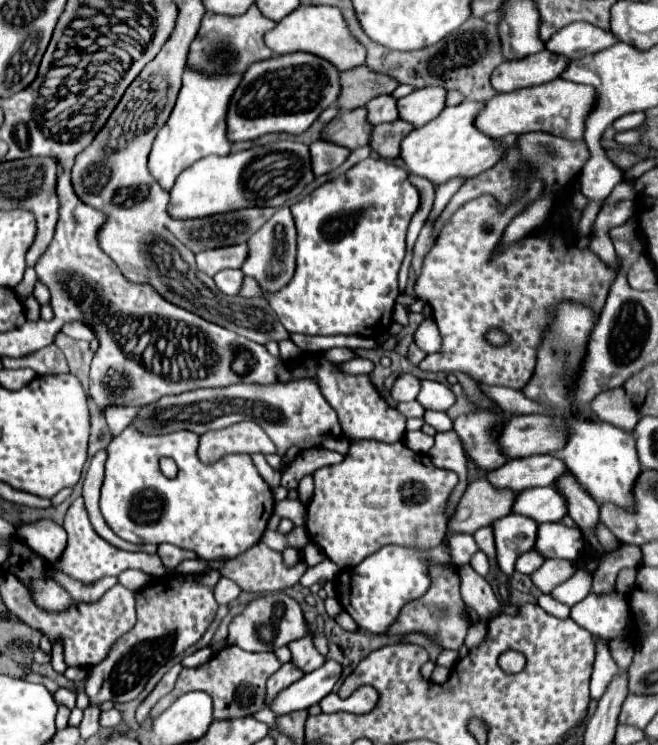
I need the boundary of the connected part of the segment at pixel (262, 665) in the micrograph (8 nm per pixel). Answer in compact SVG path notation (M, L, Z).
M225 646L219 650L209 662L197 666L197 668L183 668L175 688L163 696L153 708L151 708L151 718L157 718L173 700L179 696L191 692L191 690L201 690L207 692L213 698L213 718L215 720L233 720L233 718L245 718L253 716L265 706L265 682L271 674L275 674L281 668L279 660L275 658L273 652L245 652L237 646Z

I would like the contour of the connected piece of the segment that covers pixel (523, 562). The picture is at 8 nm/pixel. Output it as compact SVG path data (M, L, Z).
M533 548L529 552L523 552L517 562L515 562L515 570L519 570L521 574L533 574L537 568L541 568L541 564L545 562L545 558Z

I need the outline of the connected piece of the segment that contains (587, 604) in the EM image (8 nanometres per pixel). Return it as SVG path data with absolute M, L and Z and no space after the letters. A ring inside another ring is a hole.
M617 592L607 596L589 594L579 604L571 606L571 618L581 628L605 640L627 636L631 632L631 614L627 602Z

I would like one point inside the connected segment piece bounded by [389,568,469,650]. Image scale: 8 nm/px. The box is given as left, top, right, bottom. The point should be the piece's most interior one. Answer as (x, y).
(438, 613)

